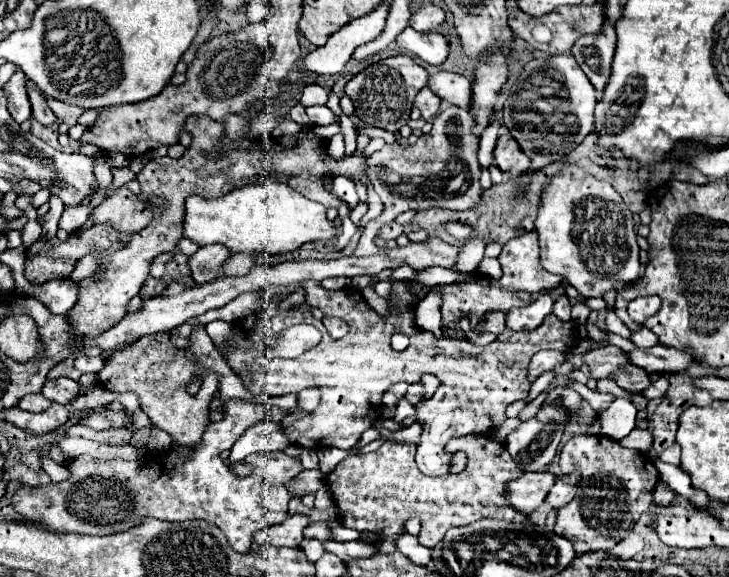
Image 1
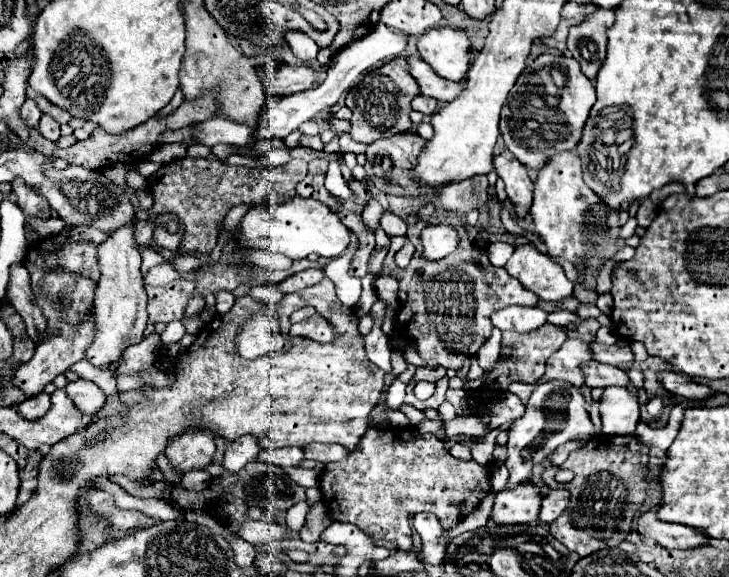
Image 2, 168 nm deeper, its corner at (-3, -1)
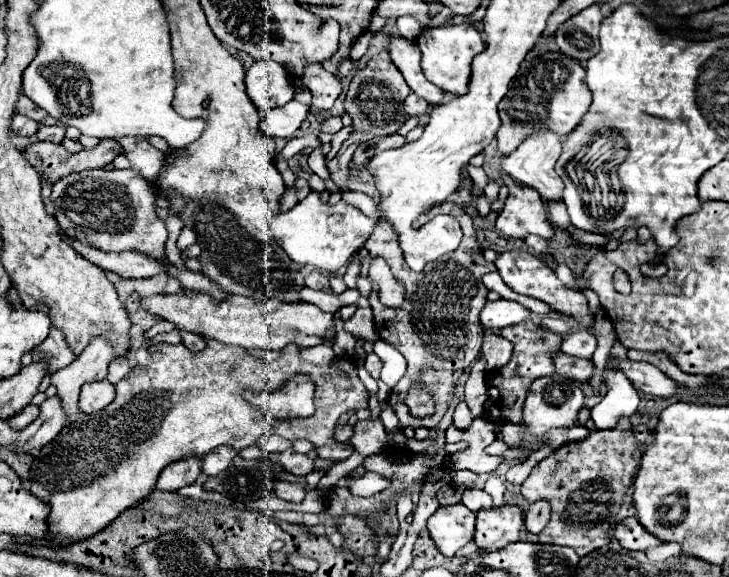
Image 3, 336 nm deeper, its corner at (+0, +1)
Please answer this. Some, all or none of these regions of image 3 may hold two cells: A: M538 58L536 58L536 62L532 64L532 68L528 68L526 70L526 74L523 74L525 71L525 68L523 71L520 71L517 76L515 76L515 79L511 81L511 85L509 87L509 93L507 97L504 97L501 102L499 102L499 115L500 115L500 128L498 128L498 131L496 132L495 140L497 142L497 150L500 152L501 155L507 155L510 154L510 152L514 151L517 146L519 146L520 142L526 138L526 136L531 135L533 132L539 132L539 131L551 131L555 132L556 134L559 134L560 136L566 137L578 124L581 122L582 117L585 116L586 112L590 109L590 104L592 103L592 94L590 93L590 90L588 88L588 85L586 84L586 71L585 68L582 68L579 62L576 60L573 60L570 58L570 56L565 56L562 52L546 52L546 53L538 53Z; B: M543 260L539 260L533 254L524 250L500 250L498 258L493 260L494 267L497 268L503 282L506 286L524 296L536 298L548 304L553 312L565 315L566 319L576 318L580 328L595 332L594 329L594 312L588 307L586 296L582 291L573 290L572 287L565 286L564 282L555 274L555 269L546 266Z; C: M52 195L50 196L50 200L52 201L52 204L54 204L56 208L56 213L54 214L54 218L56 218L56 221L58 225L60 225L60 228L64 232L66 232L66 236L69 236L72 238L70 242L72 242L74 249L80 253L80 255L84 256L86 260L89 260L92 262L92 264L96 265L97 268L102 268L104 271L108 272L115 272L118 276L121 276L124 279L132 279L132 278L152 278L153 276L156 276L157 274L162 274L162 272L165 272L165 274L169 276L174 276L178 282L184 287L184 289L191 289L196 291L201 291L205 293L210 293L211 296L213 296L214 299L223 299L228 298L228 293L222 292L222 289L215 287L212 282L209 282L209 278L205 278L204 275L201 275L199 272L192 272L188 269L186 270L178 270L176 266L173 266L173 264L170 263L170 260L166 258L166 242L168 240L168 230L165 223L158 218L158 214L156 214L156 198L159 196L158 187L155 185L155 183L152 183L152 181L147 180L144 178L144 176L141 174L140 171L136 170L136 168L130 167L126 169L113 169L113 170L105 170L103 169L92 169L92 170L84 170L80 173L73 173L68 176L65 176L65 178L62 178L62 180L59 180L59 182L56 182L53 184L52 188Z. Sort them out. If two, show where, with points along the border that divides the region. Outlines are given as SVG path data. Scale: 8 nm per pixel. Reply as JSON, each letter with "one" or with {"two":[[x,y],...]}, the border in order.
{"A":"one","B":"one","C":{"two":[[72,240],[76,239],[87,246],[104,251],[138,251],[157,259],[165,271]]}}

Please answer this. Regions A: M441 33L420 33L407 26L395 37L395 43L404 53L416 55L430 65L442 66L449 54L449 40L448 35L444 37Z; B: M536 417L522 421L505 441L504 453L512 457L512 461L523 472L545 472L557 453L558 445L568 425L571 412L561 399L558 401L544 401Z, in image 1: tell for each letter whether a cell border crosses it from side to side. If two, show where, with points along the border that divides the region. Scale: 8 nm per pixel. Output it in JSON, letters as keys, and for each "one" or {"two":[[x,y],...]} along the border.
{"A":"one","B":"one"}

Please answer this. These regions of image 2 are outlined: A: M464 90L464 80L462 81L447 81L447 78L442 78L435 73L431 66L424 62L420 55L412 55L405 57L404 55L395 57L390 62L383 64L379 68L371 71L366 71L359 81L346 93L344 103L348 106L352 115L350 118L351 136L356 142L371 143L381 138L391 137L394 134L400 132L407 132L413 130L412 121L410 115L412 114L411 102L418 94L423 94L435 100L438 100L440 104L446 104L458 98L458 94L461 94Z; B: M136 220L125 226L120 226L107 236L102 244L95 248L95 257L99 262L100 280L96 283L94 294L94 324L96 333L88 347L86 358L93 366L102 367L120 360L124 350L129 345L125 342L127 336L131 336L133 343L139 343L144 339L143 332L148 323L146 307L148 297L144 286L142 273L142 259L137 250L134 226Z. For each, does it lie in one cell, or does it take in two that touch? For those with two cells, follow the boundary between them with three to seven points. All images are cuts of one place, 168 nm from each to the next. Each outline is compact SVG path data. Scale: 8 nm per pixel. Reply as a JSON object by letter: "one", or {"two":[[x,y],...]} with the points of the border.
{"A":{"two":[[407,57],[406,60],[410,73],[417,82],[420,93]]},"B":"one"}

